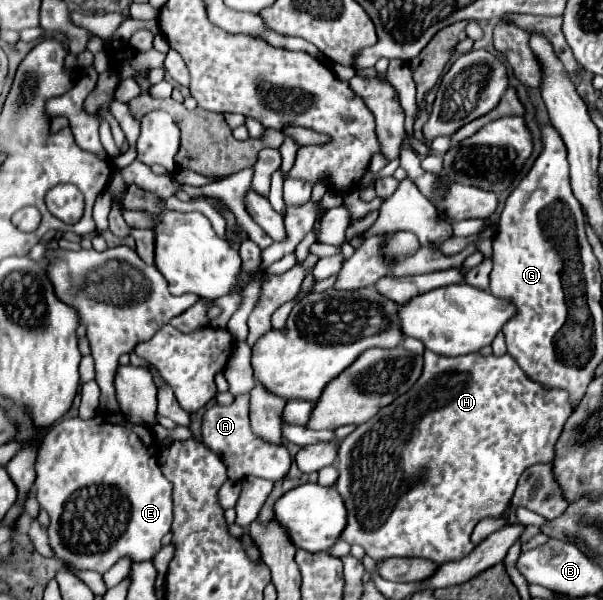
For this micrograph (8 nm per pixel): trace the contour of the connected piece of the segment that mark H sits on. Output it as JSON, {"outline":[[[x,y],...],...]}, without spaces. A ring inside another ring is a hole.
{"outline":[[[425,350],[423,372],[421,372],[421,378],[413,384],[413,388],[409,392],[401,394],[389,406],[381,408],[369,422],[357,426],[355,432],[351,432],[345,440],[341,440],[339,480],[337,480],[335,488],[341,494],[345,508],[347,508],[347,526],[339,538],[349,544],[363,546],[363,550],[375,562],[379,562],[383,558],[391,558],[391,556],[409,556],[409,558],[426,558],[435,564],[443,564],[447,560],[459,560],[459,558],[467,556],[473,550],[469,536],[471,536],[475,524],[479,524],[485,518],[503,518],[505,510],[511,506],[515,484],[517,484],[521,472],[537,462],[553,464],[557,436],[561,436],[561,428],[569,416],[571,416],[571,406],[567,402],[567,392],[545,390],[541,384],[529,380],[525,376],[525,372],[519,368],[519,364],[509,354],[481,356],[475,352],[475,354],[457,356],[457,358],[447,358],[447,356],[435,356],[433,352]],[[387,500],[395,500],[393,506],[389,506],[389,510],[387,510]]]}

